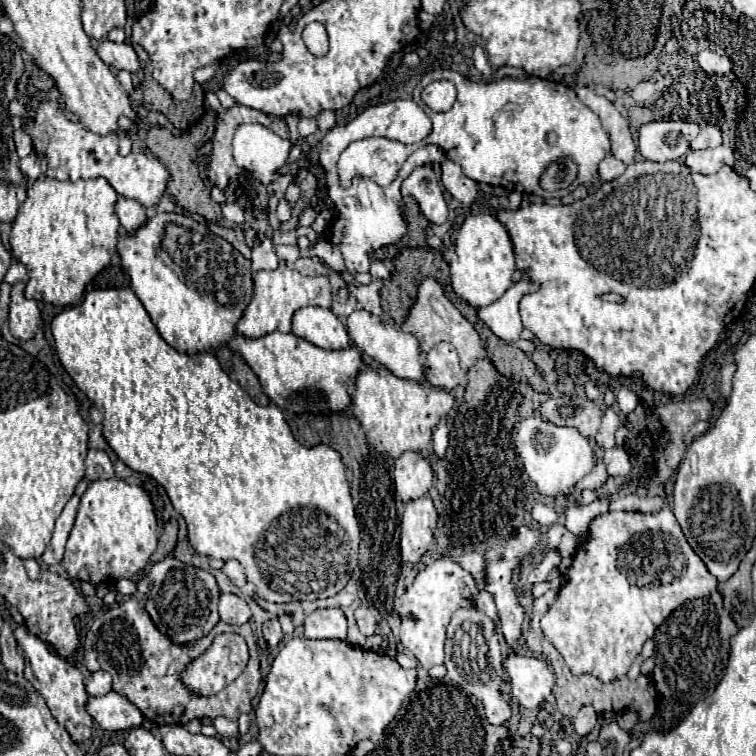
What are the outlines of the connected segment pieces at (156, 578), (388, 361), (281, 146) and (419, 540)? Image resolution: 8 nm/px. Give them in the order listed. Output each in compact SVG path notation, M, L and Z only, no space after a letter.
M165 557L149 571L149 593L145 595L145 609L161 633L169 635L175 643L195 643L207 635L219 621L217 603L219 587L211 573L189 567L175 557Z
M353 311L347 317L347 333L359 351L367 353L369 357L373 357L375 361L385 365L395 377L411 379L411 381L419 381L421 377L425 377L425 369L421 365L419 343L413 335L391 327L389 323L385 323L383 319L379 319L377 315L373 315L369 311Z
M259 123L241 125L233 139L233 157L239 167L253 173L263 185L271 183L271 171L285 165L291 143Z
M421 497L417 501L409 501L405 505L405 513L400 518L399 527L400 536L400 552L403 557L403 563L407 565L415 565L417 561L421 561L421 557L429 551L429 547L433 545L433 531L437 525L437 511L433 507L431 497Z

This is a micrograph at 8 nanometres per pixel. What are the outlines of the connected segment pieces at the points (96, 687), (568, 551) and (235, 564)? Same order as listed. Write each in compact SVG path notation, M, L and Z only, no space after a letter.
M95 671L95 673L91 675L91 679L87 681L85 689L87 689L87 693L93 695L93 697L109 693L109 691L111 691L111 675L109 675L107 671Z
M565 533L563 539L561 539L561 543L559 543L559 553L563 557L567 557L567 555L571 557L573 551L575 551L575 547L577 547L577 537L573 533Z
M227 561L225 567L223 567L223 573L237 585L237 587L243 587L245 585L245 573L243 573L243 567L239 561Z

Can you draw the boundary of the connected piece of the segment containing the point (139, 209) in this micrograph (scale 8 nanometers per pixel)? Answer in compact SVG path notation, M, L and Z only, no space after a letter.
M125 197L117 199L117 217L119 217L123 229L127 231L127 235L135 233L147 221L143 205L133 199L125 199Z

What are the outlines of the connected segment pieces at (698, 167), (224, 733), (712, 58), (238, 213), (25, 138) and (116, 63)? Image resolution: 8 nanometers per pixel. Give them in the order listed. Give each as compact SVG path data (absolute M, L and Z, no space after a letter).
M719 145L715 149L703 149L703 151L689 151L685 157L685 165L693 173L703 173L703 175L711 175L719 171L723 165L733 165L733 163L735 163L733 151L727 145Z
M217 717L215 719L215 729L221 737L235 737L237 735L237 723L231 721L231 719L225 719L225 717Z
M701 51L697 55L697 61L699 61L699 67L710 75L725 75L733 67L733 63L731 63L729 57L719 55L714 51Z
M221 204L223 215L229 221L236 224L242 224L244 222L244 213L235 204Z
M17 129L17 131L15 131L15 145L17 145L19 157L27 157L27 155L33 151L33 141L31 141L31 137L25 133L25 129Z
M101 41L97 45L97 55L103 59L103 63L107 63L111 69L115 71L129 71L135 73L141 69L139 57L133 51L133 47L129 43L111 43L111 41Z

